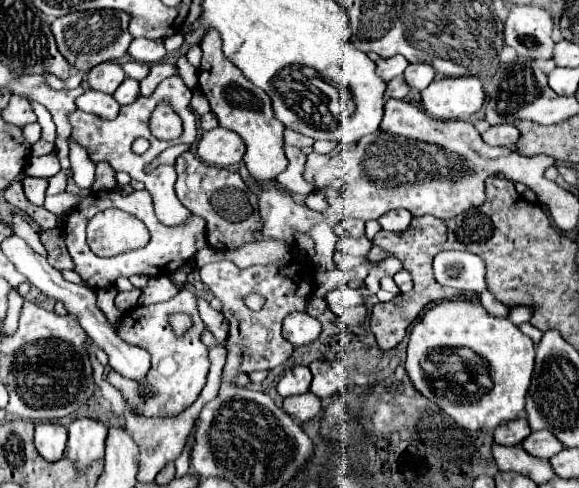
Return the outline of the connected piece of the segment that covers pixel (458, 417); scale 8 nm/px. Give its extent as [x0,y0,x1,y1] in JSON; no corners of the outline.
[406,300,534,432]

